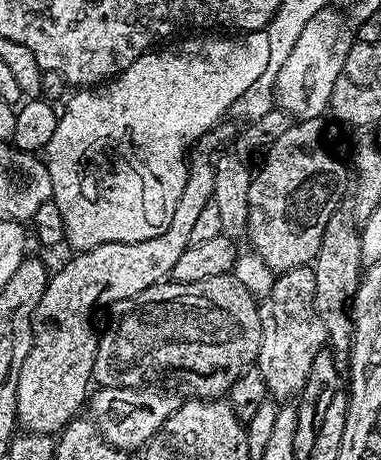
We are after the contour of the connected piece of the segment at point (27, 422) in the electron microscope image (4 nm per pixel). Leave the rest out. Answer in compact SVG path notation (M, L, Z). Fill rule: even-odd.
M193 152L190 157L190 164L188 166L188 178L186 179L186 187L182 187L182 199L178 199L178 207L174 207L174 219L170 219L170 227L166 227L166 231L162 231L162 235L154 235L154 239L146 239L145 241L139 241L138 243L102 243L98 247L93 249L85 249L77 252L76 257L72 257L60 270L53 272L48 279L48 286L46 291L42 295L42 299L38 299L38 307L34 307L34 315L32 316L32 349L26 355L26 359L22 363L22 371L18 375L18 395L16 396L16 419L17 422L27 432L30 433L45 433L56 435L65 425L71 423L77 416L76 413L80 408L85 408L86 402L90 397L90 388L93 384L92 372L94 371L94 363L96 362L96 352L100 346L100 337L98 336L98 329L96 333L96 325L92 322L92 316L95 315L99 309L107 310L109 307L119 306L122 299L130 299L134 295L138 295L142 291L146 291L146 287L156 285L159 281L165 280L171 274L174 263L178 263L178 259L182 256L182 251L186 251L189 245L192 244L190 239L190 230L194 228L194 223L198 220L198 214L202 212L203 208L213 204L212 196L214 195L214 183L216 179L216 165L212 157L208 153L196 153Z

